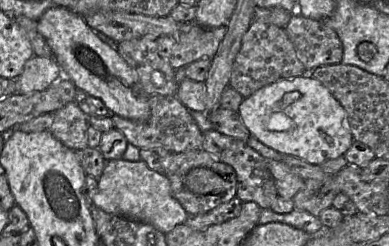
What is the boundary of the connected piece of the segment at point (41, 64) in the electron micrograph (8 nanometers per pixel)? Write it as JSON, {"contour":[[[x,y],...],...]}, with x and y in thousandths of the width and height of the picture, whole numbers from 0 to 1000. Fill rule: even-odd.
{"contour":[[[85,228],[67,248],[41,325],[41,378],[69,382],[121,362],[154,317],[154,268],[139,236]]]}

